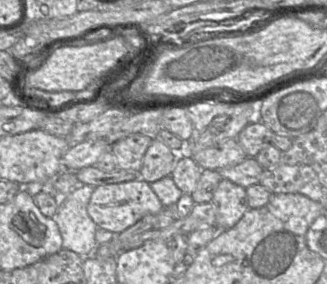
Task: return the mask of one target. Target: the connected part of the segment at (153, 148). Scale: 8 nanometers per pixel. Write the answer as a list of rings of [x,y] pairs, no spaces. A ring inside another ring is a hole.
[[[153,139],[144,155],[139,178],[151,184],[170,176],[178,157],[166,144]]]

